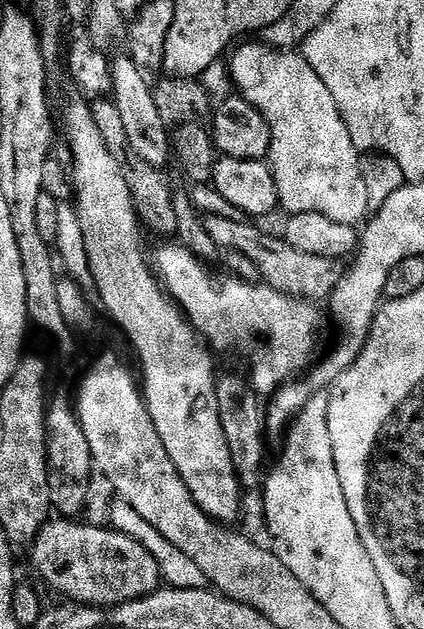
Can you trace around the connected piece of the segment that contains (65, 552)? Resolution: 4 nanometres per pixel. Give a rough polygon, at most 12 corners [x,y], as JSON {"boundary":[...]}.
{"boundary":[[52,519],[30,546],[61,598],[111,607],[161,588],[130,535]]}

